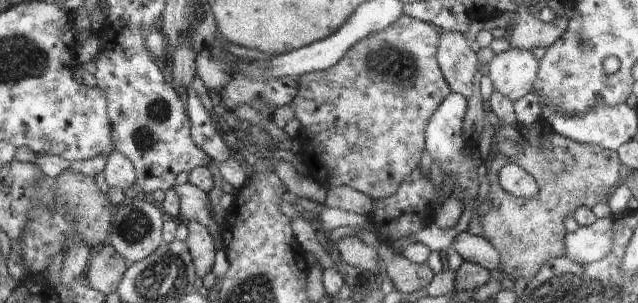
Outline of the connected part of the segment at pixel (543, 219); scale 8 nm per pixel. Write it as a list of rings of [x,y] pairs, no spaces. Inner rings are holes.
[[[538,118],[529,126],[517,120],[513,124],[500,122],[500,127],[493,136],[493,143],[493,159],[486,163],[486,179],[490,184],[490,210],[484,216],[479,215],[483,229],[481,235],[500,252],[496,273],[505,276],[508,282],[521,278],[522,275],[532,278],[547,260],[565,256],[565,219],[569,215],[573,216],[579,207],[591,209],[598,202],[607,202],[611,188],[617,186],[621,162],[617,151],[564,137],[556,133],[543,118]],[[527,142],[543,144],[543,156],[539,160],[533,158],[537,156],[535,146],[521,146]],[[525,156],[531,156],[531,160],[525,160]],[[551,160],[563,160],[563,164],[555,166],[551,164]],[[507,162],[519,164],[534,176],[539,190],[533,198],[509,194],[497,182],[497,172]]]

